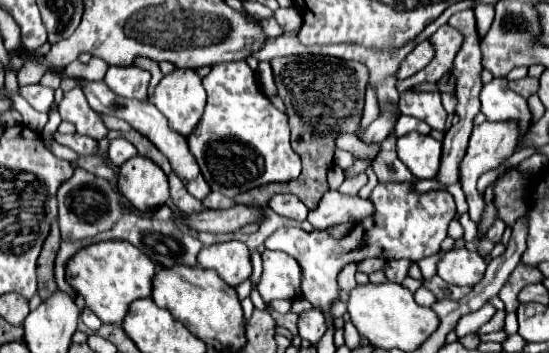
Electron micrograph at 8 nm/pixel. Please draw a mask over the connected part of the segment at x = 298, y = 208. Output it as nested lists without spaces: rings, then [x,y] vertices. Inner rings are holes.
[[[275,194],[269,202],[269,208],[285,218],[291,218],[291,220],[297,220],[297,222],[303,222],[307,220],[307,206],[293,194]]]

